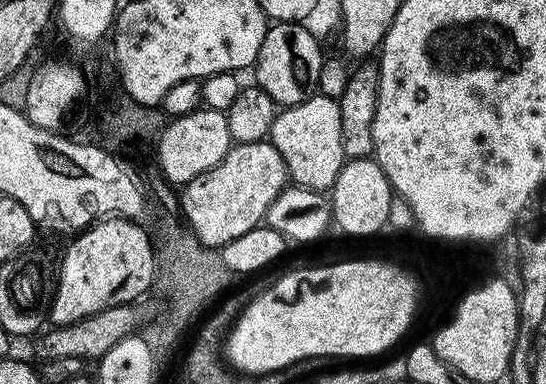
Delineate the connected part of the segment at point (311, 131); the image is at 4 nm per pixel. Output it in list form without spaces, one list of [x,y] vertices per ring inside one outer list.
[[[315,95],[309,97],[304,103],[283,108],[274,118],[268,140],[284,159],[289,180],[293,184],[300,185],[304,189],[333,190],[334,181],[340,175],[342,166],[347,160],[340,131],[340,107],[335,98]]]

